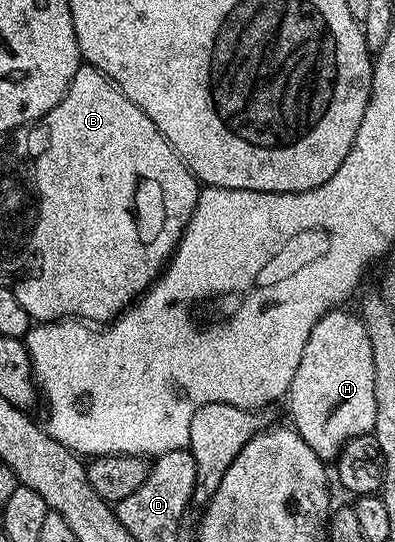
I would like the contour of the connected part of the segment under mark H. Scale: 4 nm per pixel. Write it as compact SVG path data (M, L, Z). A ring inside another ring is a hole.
M305 341L301 365L293 373L289 400L295 418L293 430L322 461L335 461L353 437L375 430L377 397L373 393L373 349L368 351L325 351L325 345Z

